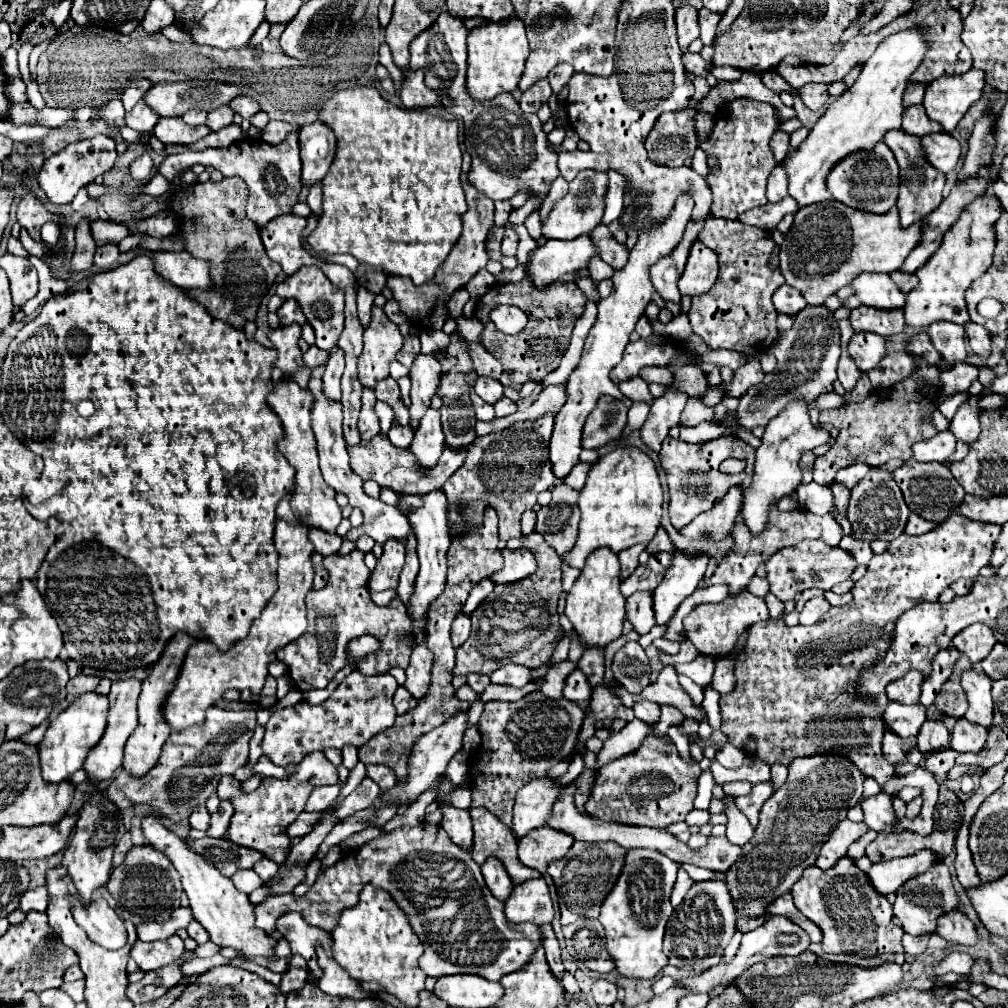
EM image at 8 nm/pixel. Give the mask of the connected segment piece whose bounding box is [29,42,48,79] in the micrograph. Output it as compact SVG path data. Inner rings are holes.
M43 42L34 47L29 57L29 69L31 71L31 75L34 79L36 79L35 69L37 67L37 63L39 61L39 56L46 50L48 46L48 42Z

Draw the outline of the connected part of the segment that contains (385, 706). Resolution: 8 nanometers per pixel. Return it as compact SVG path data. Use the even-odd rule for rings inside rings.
M351 672L323 704L313 706L309 702L299 702L295 706L273 712L269 724L265 726L265 738L261 744L263 754L269 756L277 766L289 766L299 764L303 756L313 750L341 750L345 744L361 748L373 736L385 732L395 724L397 712L391 702L395 690L397 680L391 674L363 676L361 672Z

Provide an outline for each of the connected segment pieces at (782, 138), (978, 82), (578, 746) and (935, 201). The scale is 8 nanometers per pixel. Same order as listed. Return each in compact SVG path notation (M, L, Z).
M777 126L777 132L771 138L771 150L773 150L777 162L781 162L789 154L789 134L783 132L779 126Z
M975 68L963 76L945 76L933 80L925 88L923 108L929 120L939 122L943 132L951 134L969 106L983 96L983 86L985 76Z
M597 686L593 692L591 692L591 700L589 700L589 714L585 716L583 724L581 724L581 730L579 730L579 736L577 736L577 742L575 742L575 748L569 756L565 756L567 762L573 760L573 756L583 756L585 754L585 742L589 738L593 738L595 734L595 724L601 722L601 720L615 720L615 718L621 718L625 722L631 722L633 720L633 710L631 708L625 708L619 698L615 696L613 692L613 686Z
M891 130L891 132L887 132L887 136L883 140L893 150L895 158L899 162L899 168L901 168L901 188L899 188L897 210L899 210L899 218L901 218L901 228L909 228L915 222L929 216L941 204L945 174L931 168L931 164L927 164L927 160L923 160L923 152L919 152L919 140L921 140L919 136L909 136L903 130Z

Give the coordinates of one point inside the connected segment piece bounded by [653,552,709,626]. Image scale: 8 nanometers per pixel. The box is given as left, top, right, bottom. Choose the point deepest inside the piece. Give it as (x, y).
(681, 581)

